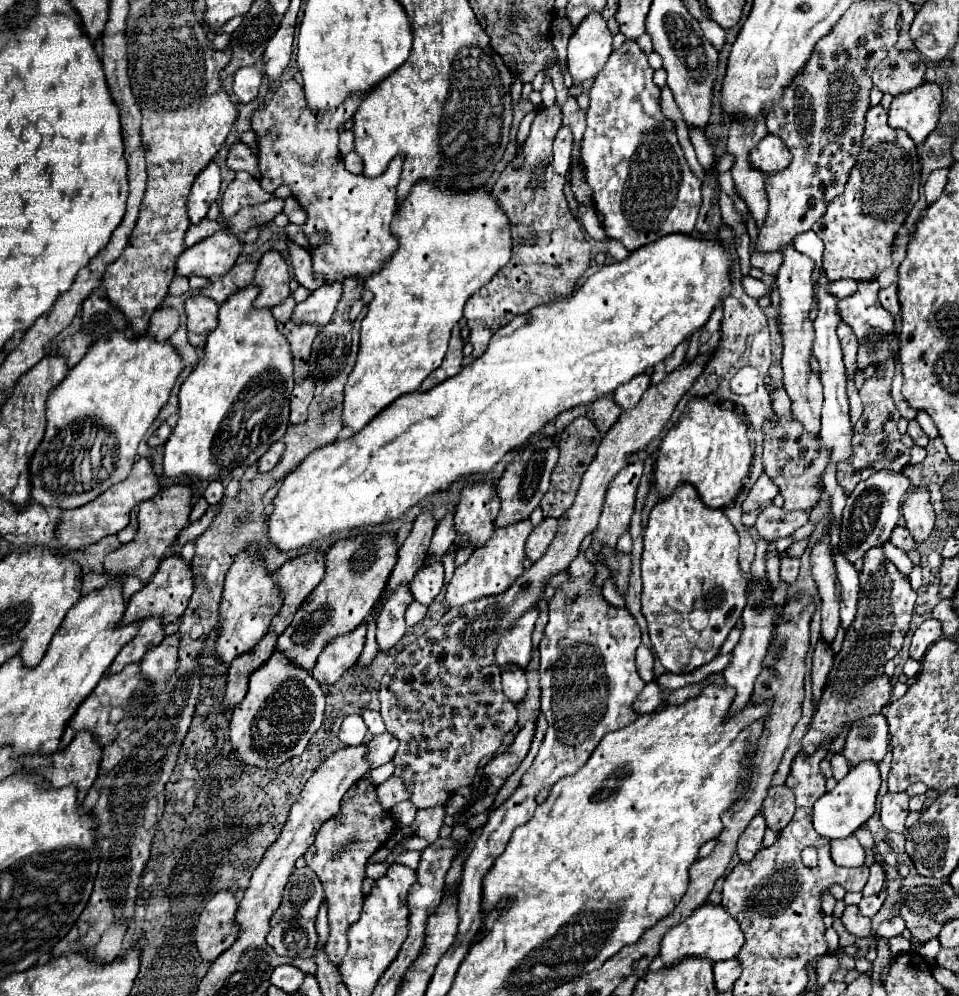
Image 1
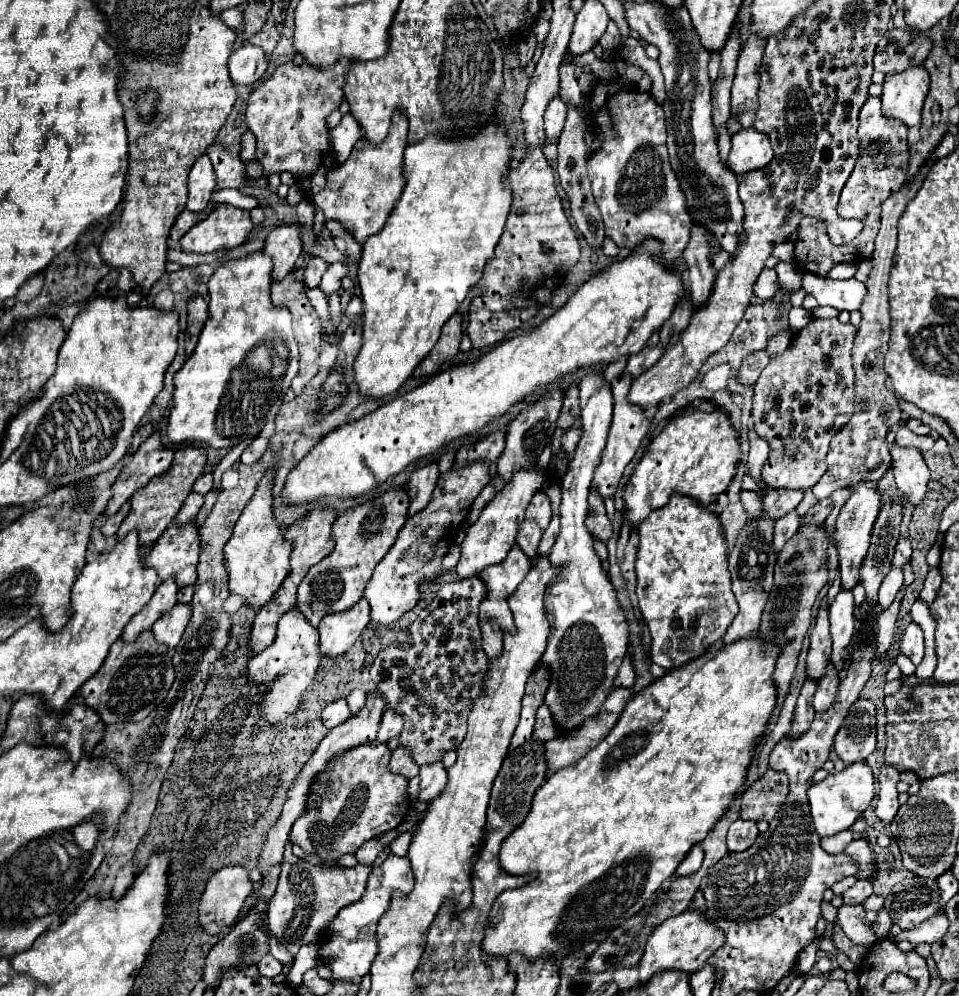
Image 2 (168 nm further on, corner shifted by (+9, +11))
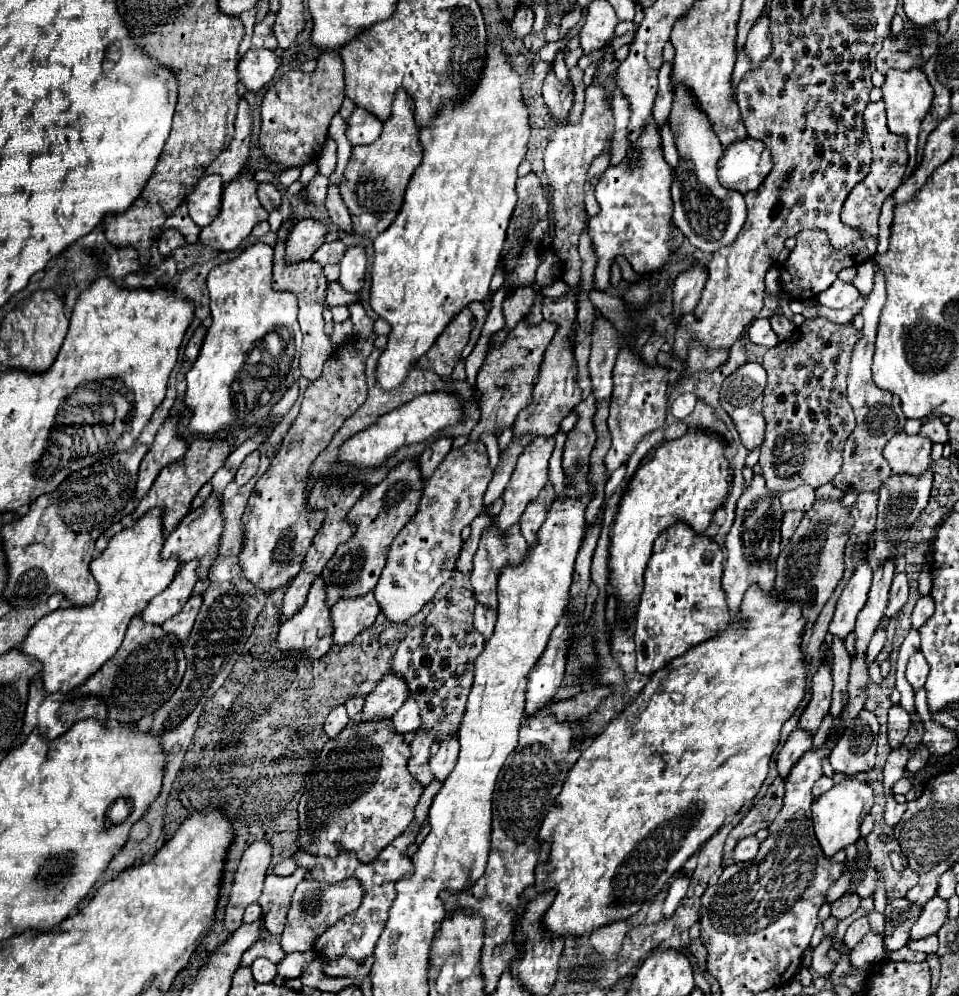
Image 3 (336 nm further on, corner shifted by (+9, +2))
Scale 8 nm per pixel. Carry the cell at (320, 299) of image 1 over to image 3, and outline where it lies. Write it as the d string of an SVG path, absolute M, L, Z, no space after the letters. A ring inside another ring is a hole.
M352 246L340 260L340 286L348 292L358 292L364 284L364 274L366 274L366 254L364 248Z

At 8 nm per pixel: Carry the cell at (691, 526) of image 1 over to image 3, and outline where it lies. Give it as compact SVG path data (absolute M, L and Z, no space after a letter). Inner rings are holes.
M674 522L668 526L654 542L654 552L648 562L646 574L644 574L644 590L640 596L638 612L636 612L636 654L638 654L638 664L636 670L640 674L654 674L656 670L664 668L670 660L686 654L686 650L706 642L708 638L716 638L716 634L722 634L726 626L732 622L732 616L728 612L728 604L724 598L724 588L722 588L722 566L724 556L720 546L704 536L692 532L692 528L686 522Z

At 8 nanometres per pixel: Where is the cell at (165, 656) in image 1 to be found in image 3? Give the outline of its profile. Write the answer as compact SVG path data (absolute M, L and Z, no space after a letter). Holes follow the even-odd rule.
M192 596L186 602L186 606L174 618L170 618L170 620L166 620L162 624L162 630L166 634L174 634L176 638L180 638L184 642L188 638L192 626L194 626L194 620L196 620L196 614L198 614L200 606L202 606L202 598L200 596Z

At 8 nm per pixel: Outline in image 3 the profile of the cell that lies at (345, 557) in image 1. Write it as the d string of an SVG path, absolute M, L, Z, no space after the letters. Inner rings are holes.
M402 462L396 466L384 482L374 486L360 498L348 512L348 522L354 526L354 536L342 544L332 560L322 570L326 586L326 602L332 608L340 598L358 598L374 590L380 572L386 564L386 552L394 536L404 528L404 524L418 510L422 496L422 476L416 462Z

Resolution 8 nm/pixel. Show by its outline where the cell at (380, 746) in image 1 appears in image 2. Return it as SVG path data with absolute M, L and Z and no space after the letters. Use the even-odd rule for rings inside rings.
M386 709L382 721L380 721L380 729L378 729L378 741L390 741L392 737L400 735L404 725L404 719L400 717L400 713L396 709Z

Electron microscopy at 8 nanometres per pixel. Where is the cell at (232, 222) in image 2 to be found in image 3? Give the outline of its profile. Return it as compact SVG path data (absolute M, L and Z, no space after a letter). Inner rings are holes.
M238 176L232 180L222 194L222 208L220 214L212 220L212 224L204 226L198 236L198 244L210 246L214 250L236 250L252 232L252 228L268 218L268 212L262 208L262 204L256 198L256 182L252 176Z

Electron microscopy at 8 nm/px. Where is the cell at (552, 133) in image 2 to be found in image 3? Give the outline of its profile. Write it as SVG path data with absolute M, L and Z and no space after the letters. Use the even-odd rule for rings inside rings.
M550 72L546 76L544 86L542 86L542 94L544 94L544 102L548 106L548 112L550 112L552 120L558 122L558 124L566 122L568 112L572 108L572 96L570 96L570 92L572 92L572 84L568 84L568 86L562 84L554 76L554 72Z

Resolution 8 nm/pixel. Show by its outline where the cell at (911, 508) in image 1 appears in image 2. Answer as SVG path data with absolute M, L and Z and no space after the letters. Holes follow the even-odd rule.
M894 443L890 447L890 455L900 495L908 503L918 505L926 493L926 485L930 479L930 471L928 465L924 463L922 451L914 447L900 447L898 443Z

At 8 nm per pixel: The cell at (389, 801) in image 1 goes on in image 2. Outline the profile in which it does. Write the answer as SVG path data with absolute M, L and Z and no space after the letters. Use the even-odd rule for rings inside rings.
M398 747L394 753L392 753L392 757L390 757L390 769L392 771L396 771L396 773L400 773L400 775L406 775L406 777L416 777L418 775L418 765L414 765L414 761L410 759L412 757L412 753L404 747Z

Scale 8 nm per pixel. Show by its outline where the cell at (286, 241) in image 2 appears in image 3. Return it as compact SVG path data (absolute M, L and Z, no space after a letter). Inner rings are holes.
M298 220L286 238L286 262L310 260L310 256L320 248L322 238L326 236L326 226L318 220Z

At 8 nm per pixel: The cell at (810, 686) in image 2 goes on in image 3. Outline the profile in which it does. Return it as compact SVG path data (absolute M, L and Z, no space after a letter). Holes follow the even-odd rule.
M800 728L792 730L792 734L788 736L786 744L782 746L780 754L778 754L778 760L776 760L776 768L778 768L778 774L782 778L788 776L790 768L796 764L796 760L808 750L812 748L812 734L804 734Z

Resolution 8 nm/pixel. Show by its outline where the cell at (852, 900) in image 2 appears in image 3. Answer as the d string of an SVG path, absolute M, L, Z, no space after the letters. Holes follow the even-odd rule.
M844 894L844 896L840 896L834 904L832 904L832 916L834 918L838 918L838 920L844 920L844 918L848 918L848 916L852 916L858 908L860 908L860 896L858 894Z

